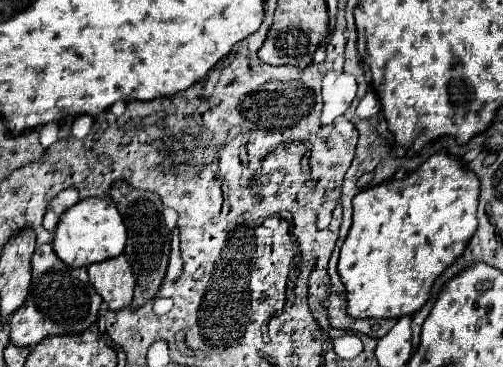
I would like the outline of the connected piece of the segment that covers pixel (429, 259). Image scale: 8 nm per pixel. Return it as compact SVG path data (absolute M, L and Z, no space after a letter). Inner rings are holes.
M439 150L427 162L423 162L415 172L411 172L409 176L405 176L401 180L393 178L393 180L387 180L387 182L381 182L377 186L361 190L353 198L353 224L351 224L349 234L347 234L347 240L341 246L341 256L339 256L339 276L341 276L341 282L345 284L345 290L347 290L349 314L353 314L355 318L371 318L371 316L373 318L399 318L401 314L417 312L427 302L435 278L461 254L461 250L467 246L467 240L477 230L477 202L479 202L479 180L477 180L477 176L457 156L451 156L447 150Z

